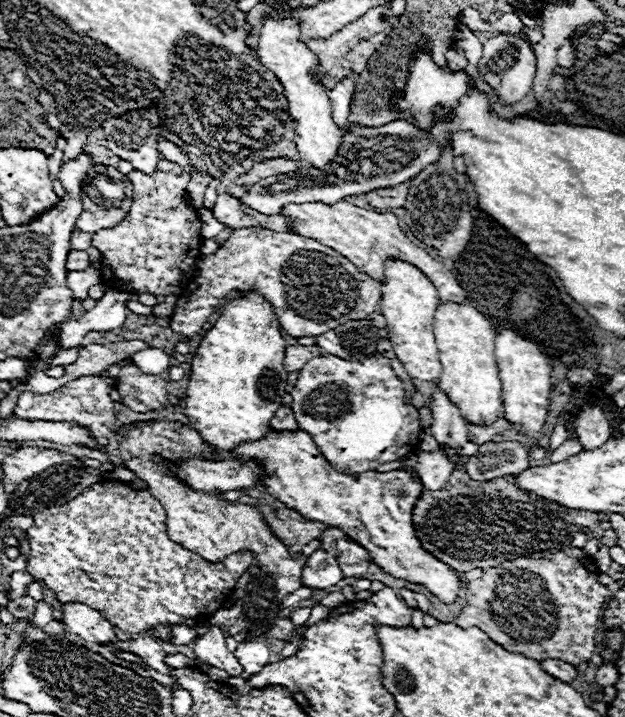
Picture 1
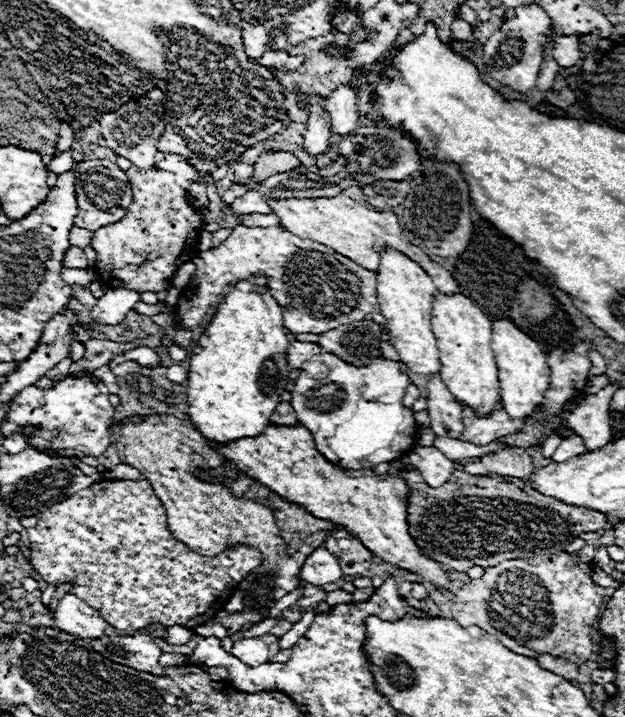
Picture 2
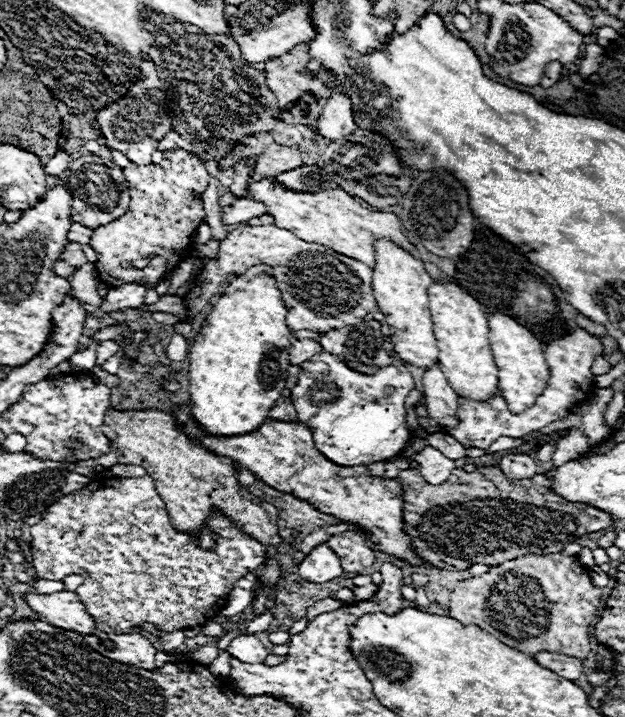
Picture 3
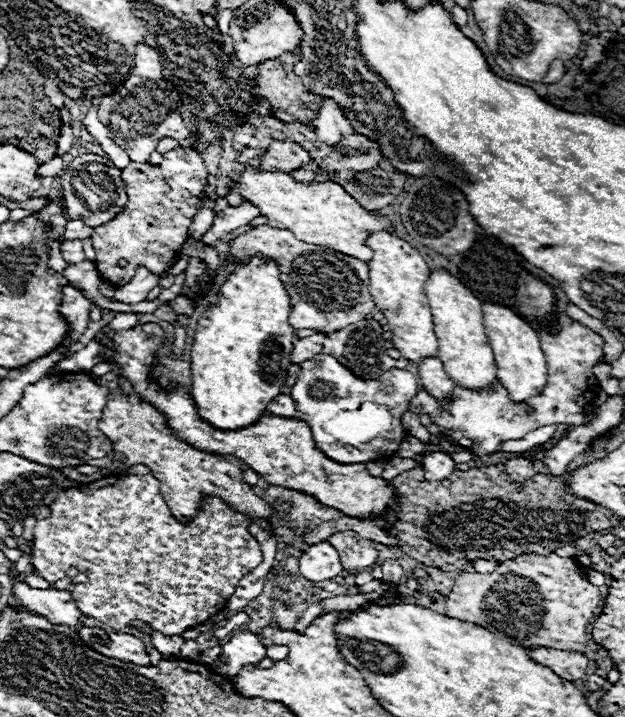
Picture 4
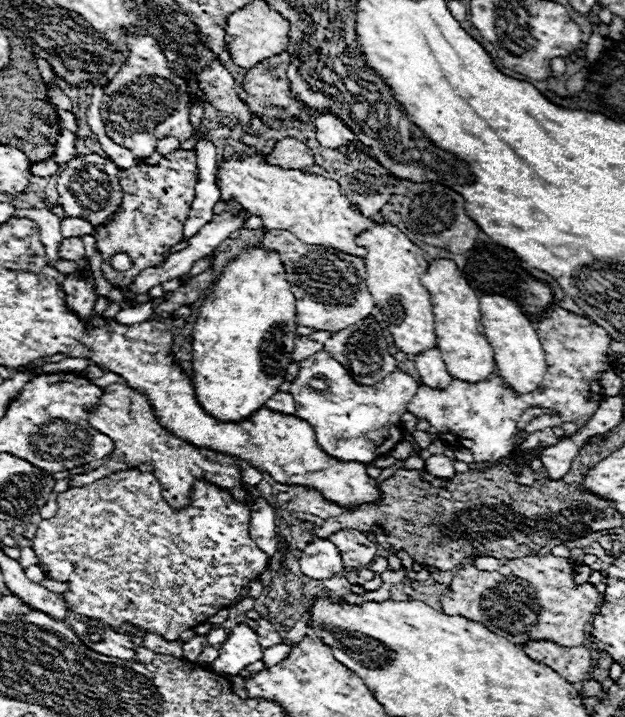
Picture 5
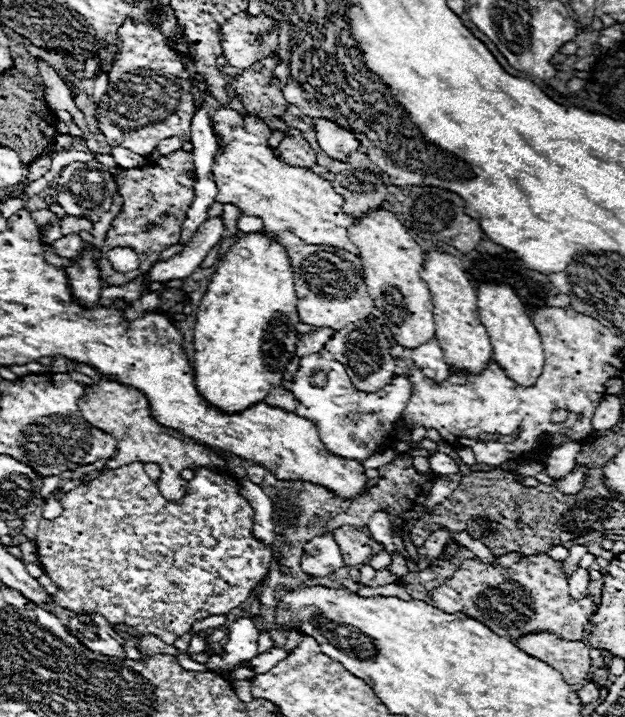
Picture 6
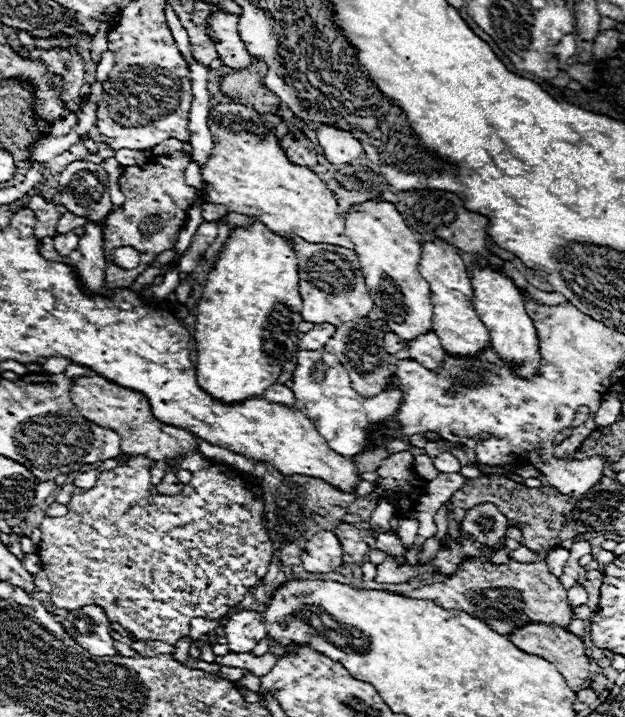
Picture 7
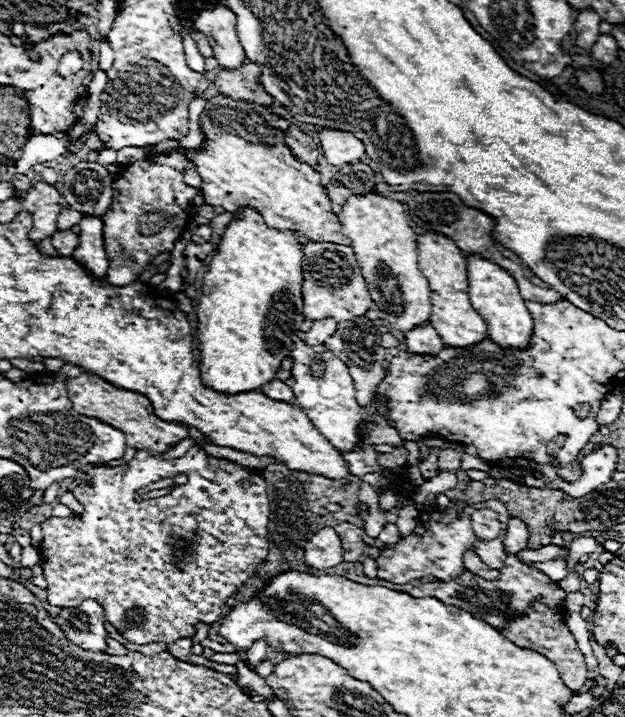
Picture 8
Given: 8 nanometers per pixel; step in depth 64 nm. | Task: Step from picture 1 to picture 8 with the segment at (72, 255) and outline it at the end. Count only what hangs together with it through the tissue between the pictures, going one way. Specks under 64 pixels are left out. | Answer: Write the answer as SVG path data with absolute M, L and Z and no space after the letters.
M56 230L56 234L52 234L50 240L60 256L72 256L72 252L78 246L78 234L74 234L72 230Z

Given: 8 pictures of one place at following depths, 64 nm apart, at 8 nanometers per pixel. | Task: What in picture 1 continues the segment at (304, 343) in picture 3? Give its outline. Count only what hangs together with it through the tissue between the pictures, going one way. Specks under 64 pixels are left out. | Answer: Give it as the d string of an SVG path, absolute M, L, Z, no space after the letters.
M302 344L288 346L286 348L286 356L284 356L284 368L288 372L298 372L298 370L302 370L302 366L308 360L312 360L312 358L316 358L320 354L322 352L320 352L318 346L302 346Z

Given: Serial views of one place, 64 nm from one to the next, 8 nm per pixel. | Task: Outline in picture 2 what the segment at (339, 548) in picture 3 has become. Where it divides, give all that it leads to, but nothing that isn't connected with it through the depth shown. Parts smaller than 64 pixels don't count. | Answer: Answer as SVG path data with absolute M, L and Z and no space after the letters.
M336 530L332 536L328 536L326 544L328 550L332 550L336 554L336 558L340 558L340 566L342 572L346 576L360 576L364 574L370 564L372 564L372 552L348 530Z

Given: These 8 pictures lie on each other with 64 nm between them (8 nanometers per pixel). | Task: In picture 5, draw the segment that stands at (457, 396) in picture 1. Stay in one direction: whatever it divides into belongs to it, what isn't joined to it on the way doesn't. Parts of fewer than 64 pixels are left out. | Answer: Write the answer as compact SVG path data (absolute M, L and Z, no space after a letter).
M438 258L432 260L426 274L422 276L426 290L430 292L432 312L434 312L434 330L436 330L436 344L442 352L444 364L452 378L460 378L464 382L482 382L486 380L492 370L496 370L494 352L484 336L484 326L480 322L480 306L478 296L472 286L466 282L462 272L452 260Z

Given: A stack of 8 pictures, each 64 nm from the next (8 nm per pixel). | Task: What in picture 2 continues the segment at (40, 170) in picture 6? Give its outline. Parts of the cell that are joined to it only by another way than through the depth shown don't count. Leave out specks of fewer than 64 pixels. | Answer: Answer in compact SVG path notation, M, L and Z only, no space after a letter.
M62 152L62 154L54 156L46 168L48 168L48 172L64 174L64 172L68 172L68 170L74 166L74 162L76 162L76 160L72 158L72 154L70 154L70 152Z

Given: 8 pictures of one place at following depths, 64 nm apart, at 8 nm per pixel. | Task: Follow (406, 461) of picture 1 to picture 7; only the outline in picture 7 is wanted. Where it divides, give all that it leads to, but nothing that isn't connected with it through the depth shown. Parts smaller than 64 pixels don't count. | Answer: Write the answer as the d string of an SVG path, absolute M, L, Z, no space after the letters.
M442 452L434 458L434 466L438 472L460 472L460 462L454 454Z

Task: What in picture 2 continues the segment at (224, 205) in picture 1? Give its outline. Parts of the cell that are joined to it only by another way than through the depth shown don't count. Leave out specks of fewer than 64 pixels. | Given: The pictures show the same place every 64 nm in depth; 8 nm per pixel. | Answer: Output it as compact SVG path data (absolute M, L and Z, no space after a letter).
M250 214L250 216L238 218L238 222L244 226L278 226L280 224L276 214Z

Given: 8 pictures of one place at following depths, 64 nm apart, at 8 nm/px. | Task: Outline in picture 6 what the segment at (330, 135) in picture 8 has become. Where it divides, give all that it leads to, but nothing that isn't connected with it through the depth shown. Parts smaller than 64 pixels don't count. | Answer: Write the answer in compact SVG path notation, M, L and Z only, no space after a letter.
M312 120L316 128L316 140L320 148L338 162L344 162L352 152L358 152L360 142L354 138L352 132L340 128L330 120Z

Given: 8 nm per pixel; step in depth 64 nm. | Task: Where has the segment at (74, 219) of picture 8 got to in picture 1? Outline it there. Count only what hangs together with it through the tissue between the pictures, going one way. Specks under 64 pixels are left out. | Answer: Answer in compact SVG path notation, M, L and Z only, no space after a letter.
M74 230L74 232L72 232L72 236L70 236L70 246L72 246L74 250L86 250L86 248L90 248L90 244L92 244L92 236L90 236L90 234L84 234L84 232L80 232L80 230Z

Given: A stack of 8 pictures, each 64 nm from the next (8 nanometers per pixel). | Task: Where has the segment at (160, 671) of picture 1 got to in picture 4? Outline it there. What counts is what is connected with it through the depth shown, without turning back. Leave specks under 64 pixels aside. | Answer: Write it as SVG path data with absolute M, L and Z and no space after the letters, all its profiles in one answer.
M82 626L78 634L86 646L90 646L92 650L108 658L120 658L122 662L134 662L140 666L150 664L148 654L144 652L146 646L142 644L142 640L130 634L118 634L114 630L106 632L102 628L88 628L88 626Z

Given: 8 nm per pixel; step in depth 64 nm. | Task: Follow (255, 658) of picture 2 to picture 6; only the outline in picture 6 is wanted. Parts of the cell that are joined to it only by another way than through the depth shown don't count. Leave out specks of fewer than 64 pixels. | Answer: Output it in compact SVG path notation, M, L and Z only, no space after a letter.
M238 618L234 622L230 622L228 626L228 632L226 632L226 644L224 644L224 656L220 656L220 666L222 670L234 670L238 668L238 664L242 660L250 660L258 654L256 650L256 644L258 644L258 636L260 636L260 630L256 628L256 622L252 618Z

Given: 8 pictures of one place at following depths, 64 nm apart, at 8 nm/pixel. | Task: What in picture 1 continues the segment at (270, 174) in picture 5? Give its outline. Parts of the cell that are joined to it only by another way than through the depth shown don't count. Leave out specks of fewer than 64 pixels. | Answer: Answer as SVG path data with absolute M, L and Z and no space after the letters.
M340 200L332 206L322 204L322 202L288 204L288 206L284 206L282 216L288 218L288 222L292 224L296 234L334 248L338 254L348 258L360 272L368 274L374 280L380 280L380 282L384 280L384 260L386 258L400 258L404 262L418 266L430 278L430 282L436 286L438 296L442 300L450 300L450 302L466 300L466 290L458 284L454 274L442 262L434 260L422 248L414 246L400 230L398 218L392 212L366 210L366 208L358 208L358 206L350 204L348 200Z

